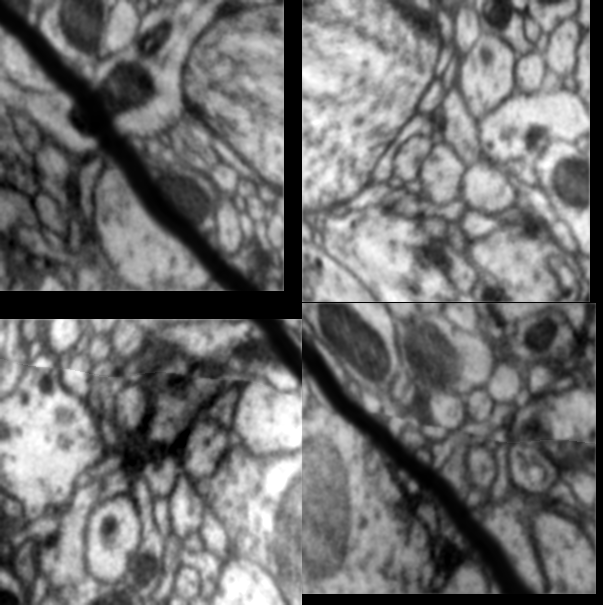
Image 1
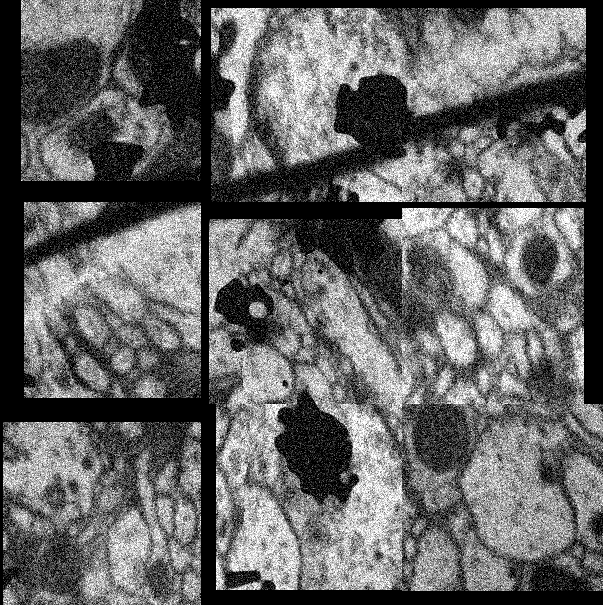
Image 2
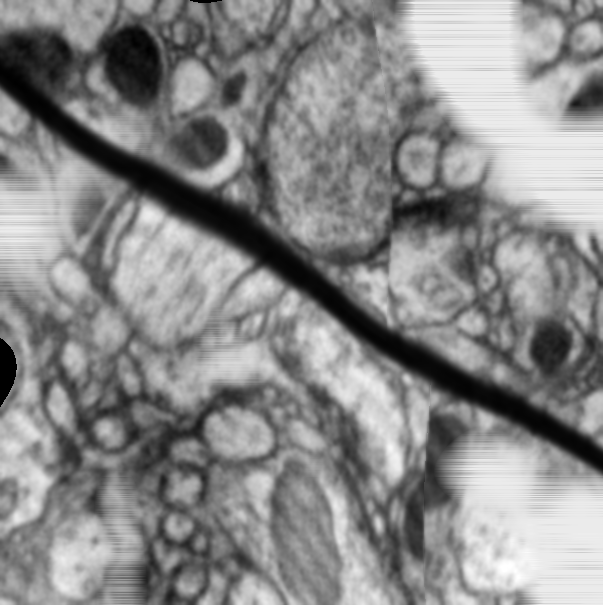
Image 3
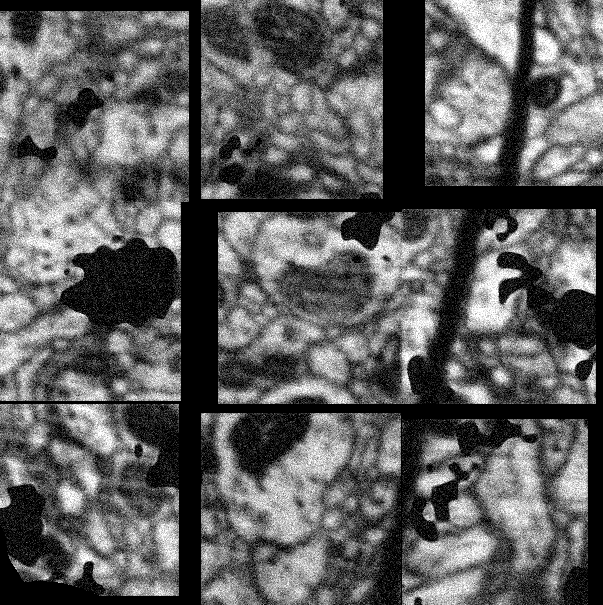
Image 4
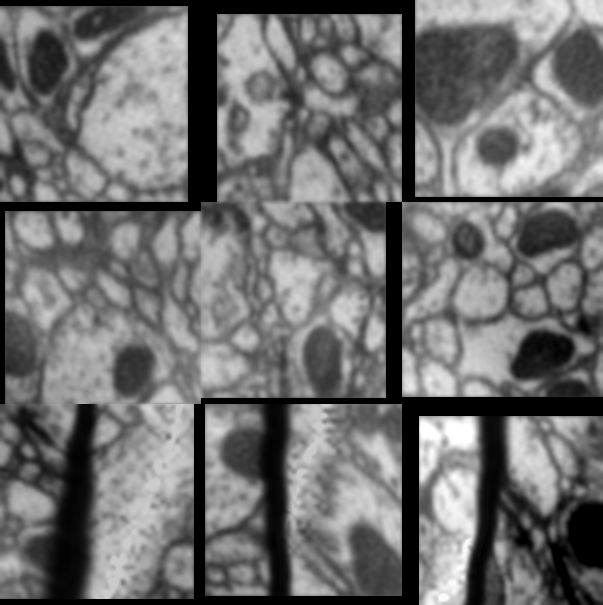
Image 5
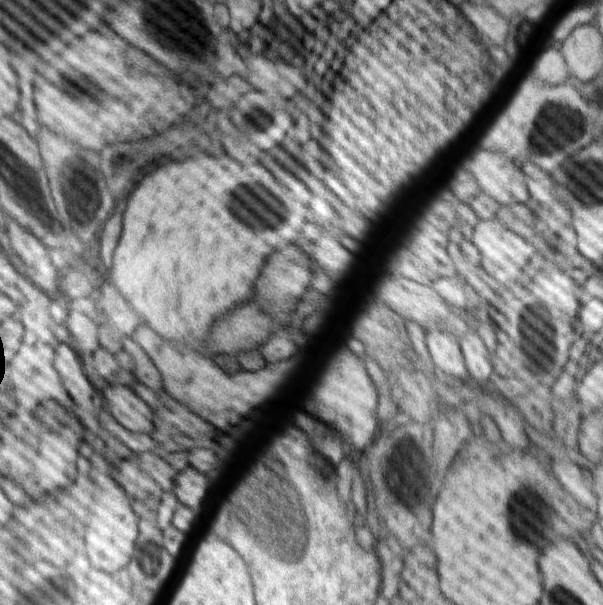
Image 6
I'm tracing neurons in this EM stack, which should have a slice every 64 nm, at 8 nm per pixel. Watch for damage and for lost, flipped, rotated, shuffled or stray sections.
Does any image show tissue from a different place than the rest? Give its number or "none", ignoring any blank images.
4

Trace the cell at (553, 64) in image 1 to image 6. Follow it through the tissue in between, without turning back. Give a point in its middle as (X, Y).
(585, 50)

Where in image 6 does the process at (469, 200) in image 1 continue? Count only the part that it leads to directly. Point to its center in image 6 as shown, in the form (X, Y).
(503, 181)

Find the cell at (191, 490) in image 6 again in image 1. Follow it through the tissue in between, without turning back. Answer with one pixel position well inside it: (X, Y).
(204, 446)

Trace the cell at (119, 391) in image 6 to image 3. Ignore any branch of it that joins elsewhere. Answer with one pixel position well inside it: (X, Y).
(110, 431)

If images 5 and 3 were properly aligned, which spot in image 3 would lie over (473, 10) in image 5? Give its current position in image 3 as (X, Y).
(31, 8)

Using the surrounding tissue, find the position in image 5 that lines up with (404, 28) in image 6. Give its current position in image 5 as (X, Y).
(126, 462)

